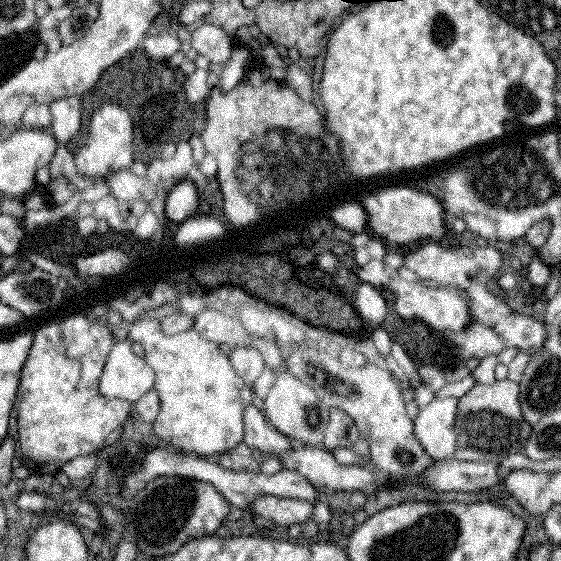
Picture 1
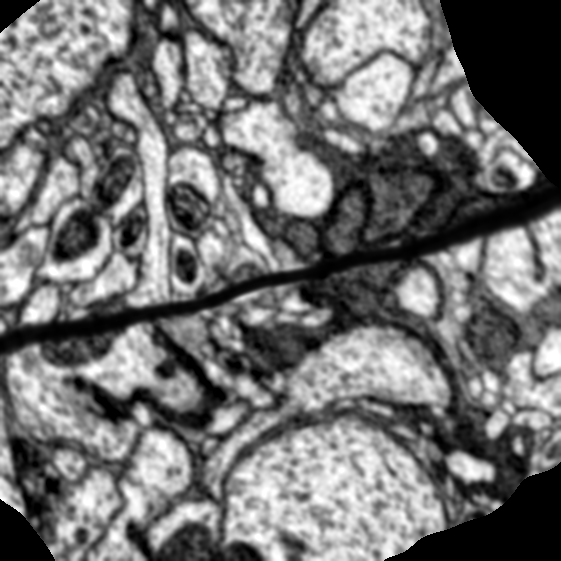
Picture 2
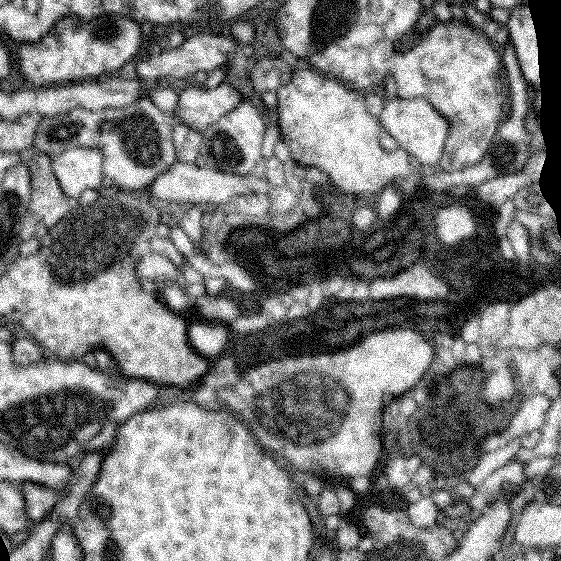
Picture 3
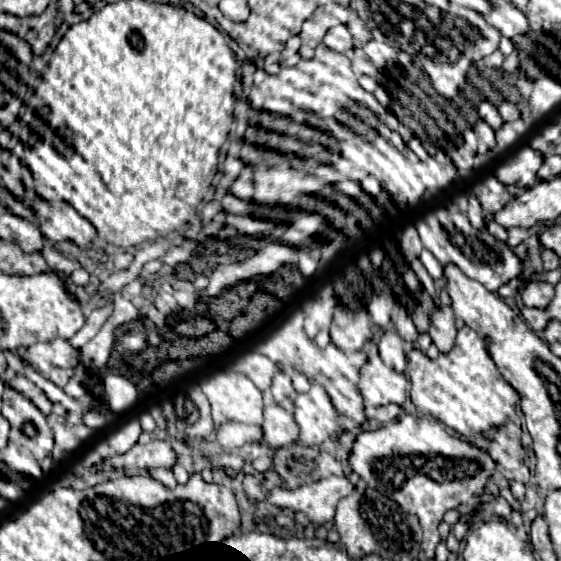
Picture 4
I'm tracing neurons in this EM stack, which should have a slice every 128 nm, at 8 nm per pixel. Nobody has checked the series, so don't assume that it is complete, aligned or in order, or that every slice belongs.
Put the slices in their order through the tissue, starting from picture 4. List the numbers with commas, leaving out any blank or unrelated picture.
4, 1, 3, 2

